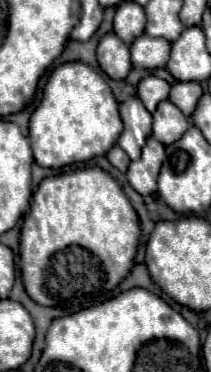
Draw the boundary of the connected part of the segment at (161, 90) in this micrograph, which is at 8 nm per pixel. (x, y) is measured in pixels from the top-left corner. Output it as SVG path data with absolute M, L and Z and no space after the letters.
M148 75L138 83L138 97L142 99L144 107L150 113L154 113L154 109L160 101L168 99L168 93L170 93L170 85L156 75Z

